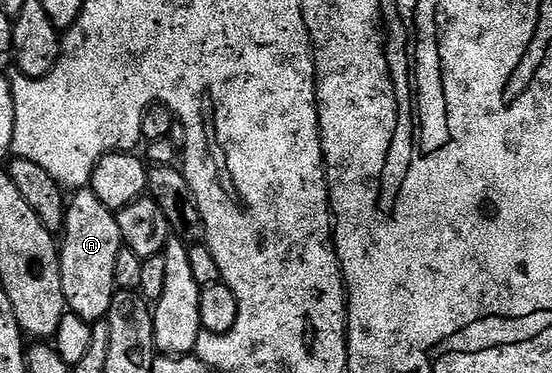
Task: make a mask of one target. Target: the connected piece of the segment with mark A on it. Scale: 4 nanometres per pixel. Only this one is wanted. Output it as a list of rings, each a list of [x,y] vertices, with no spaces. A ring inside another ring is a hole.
[[[90,188],[74,191],[67,204],[63,236],[59,251],[59,271],[68,311],[92,324],[104,321],[111,310],[111,301],[117,289],[115,261],[121,253],[116,211],[105,208],[105,204],[97,200]]]

